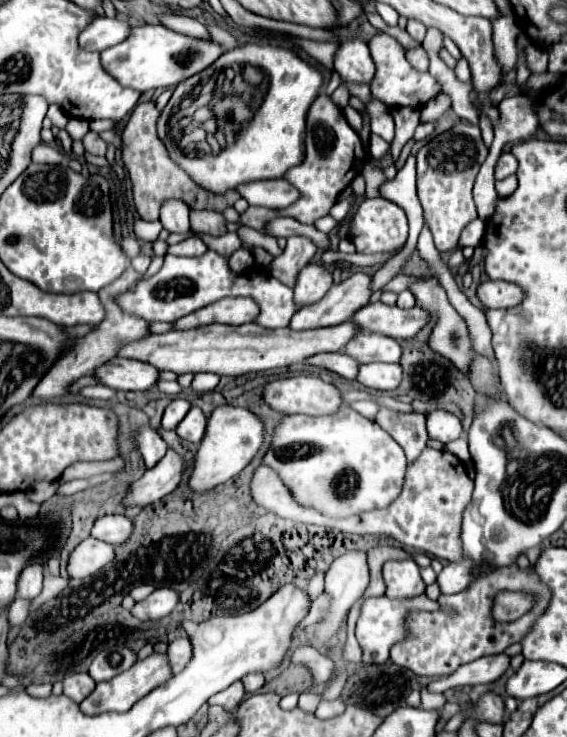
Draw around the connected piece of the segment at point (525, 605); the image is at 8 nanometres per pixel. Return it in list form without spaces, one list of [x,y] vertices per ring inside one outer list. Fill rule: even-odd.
[[[502,593],[494,599],[492,613],[498,621],[514,621],[532,607],[532,601],[524,593]]]

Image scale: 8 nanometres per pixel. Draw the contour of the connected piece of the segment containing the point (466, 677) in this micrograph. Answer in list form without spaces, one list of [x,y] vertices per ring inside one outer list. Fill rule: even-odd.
[[[504,653],[482,657],[476,661],[470,661],[462,667],[458,667],[452,675],[436,679],[428,683],[428,689],[434,693],[444,693],[448,689],[460,687],[460,685],[478,685],[478,683],[492,683],[496,681],[510,665],[510,657]]]

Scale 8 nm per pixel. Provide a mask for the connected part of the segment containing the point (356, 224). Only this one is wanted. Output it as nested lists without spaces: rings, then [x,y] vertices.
[[[384,197],[364,199],[348,223],[348,233],[350,233],[350,241],[354,243],[356,253],[394,251],[402,245],[402,237],[408,237],[408,219],[402,207],[398,207],[396,203]]]

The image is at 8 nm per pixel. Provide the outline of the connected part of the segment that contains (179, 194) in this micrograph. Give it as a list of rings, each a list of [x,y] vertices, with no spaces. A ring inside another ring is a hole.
[[[152,101],[148,103],[138,103],[136,109],[130,115],[128,125],[124,127],[122,133],[122,159],[124,165],[130,173],[130,181],[132,181],[132,193],[134,193],[134,203],[136,209],[140,213],[142,219],[146,221],[156,221],[160,215],[160,203],[168,197],[176,197],[188,203],[190,209],[212,209],[212,211],[222,211],[224,207],[232,207],[234,201],[240,199],[240,195],[236,191],[226,191],[226,195],[214,195],[208,189],[204,189],[202,185],[198,185],[168,153],[166,145],[162,143],[162,139],[158,137],[156,131],[156,123],[158,123],[158,109]]]

